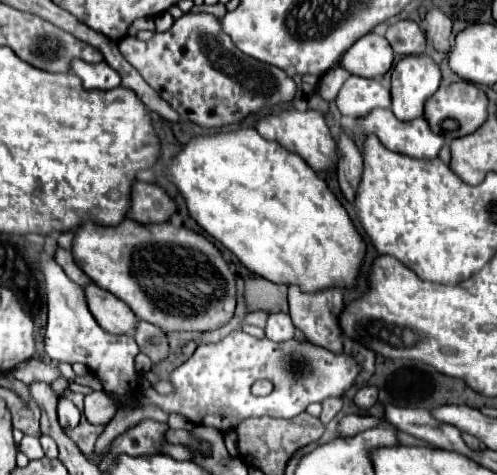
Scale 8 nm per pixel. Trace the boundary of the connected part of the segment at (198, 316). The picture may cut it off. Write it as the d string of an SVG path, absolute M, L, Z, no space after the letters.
M134 182L130 218L124 218L118 226L80 224L72 240L74 262L92 282L126 302L138 320L146 320L164 332L216 330L230 320L236 308L234 274L208 238L166 222L174 212L176 204L160 186Z

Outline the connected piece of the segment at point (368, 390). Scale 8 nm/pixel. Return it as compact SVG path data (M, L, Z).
M364 386L364 388L360 388L360 390L356 392L356 396L354 396L354 404L356 404L358 408L370 408L376 400L378 400L378 390L376 390L376 386Z

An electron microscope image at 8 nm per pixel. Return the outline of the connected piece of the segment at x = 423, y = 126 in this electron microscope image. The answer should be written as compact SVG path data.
M376 108L370 112L370 116L366 116L366 120L358 120L358 124L362 134L376 134L388 150L406 154L410 158L438 158L438 152L446 142L444 136L438 136L430 130L424 118L402 122L392 114L392 110Z

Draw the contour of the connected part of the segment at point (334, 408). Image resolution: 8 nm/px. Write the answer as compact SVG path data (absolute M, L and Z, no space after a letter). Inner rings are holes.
M324 400L322 402L322 414L320 414L320 420L322 424L326 426L342 408L342 400Z

